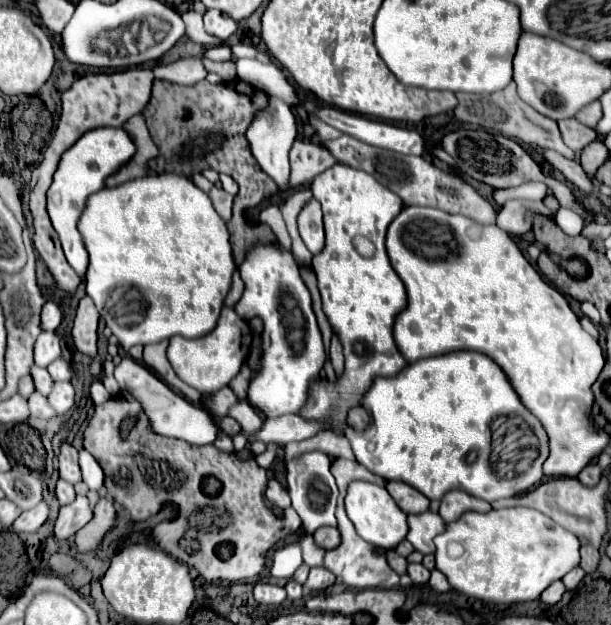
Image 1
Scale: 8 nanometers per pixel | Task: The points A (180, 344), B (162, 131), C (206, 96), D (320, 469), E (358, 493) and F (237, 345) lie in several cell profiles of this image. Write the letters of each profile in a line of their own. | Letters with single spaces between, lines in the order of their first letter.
A F
B C
D
E

